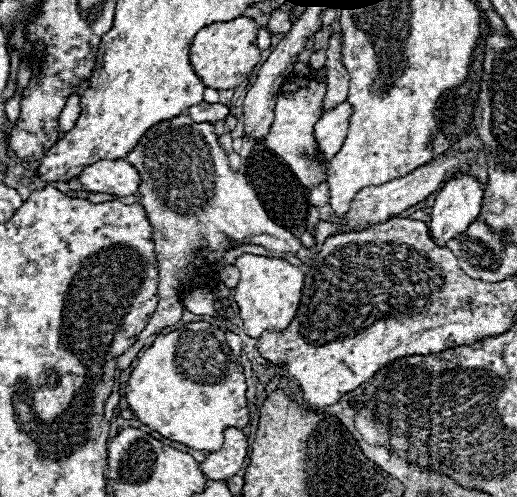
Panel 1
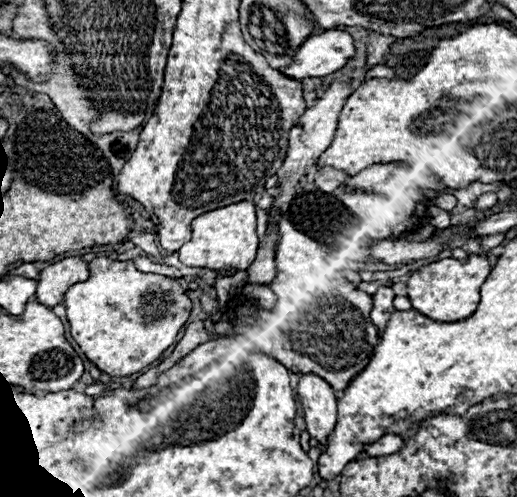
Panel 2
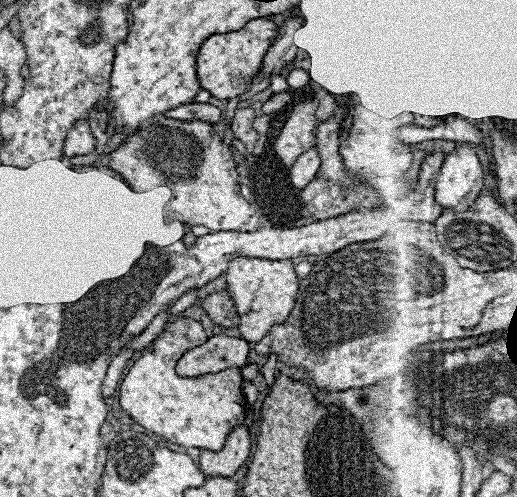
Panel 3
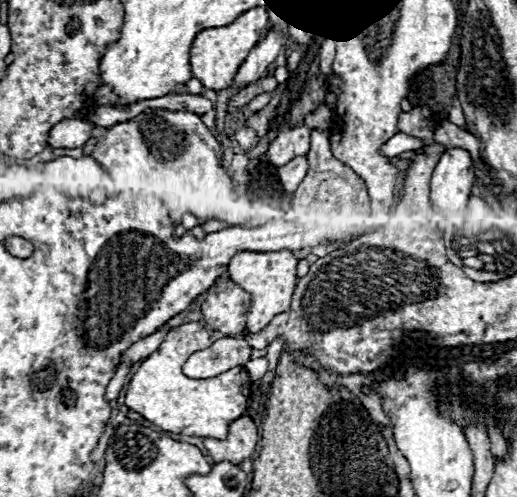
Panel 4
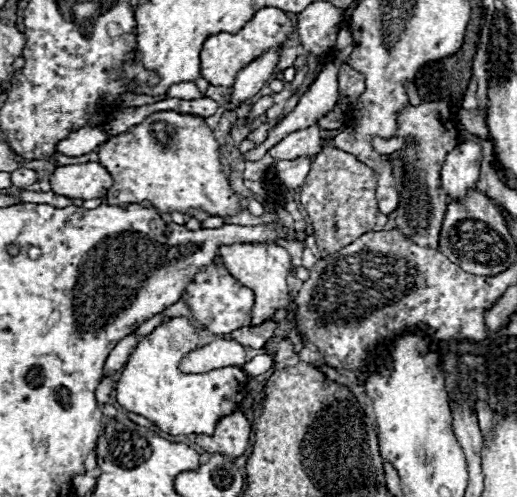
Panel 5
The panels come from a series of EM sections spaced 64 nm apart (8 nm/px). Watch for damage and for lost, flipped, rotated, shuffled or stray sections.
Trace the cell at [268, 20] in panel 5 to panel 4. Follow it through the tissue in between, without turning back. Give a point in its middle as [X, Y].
[217, 53]

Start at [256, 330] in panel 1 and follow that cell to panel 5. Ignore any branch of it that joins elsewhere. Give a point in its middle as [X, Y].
[264, 268]

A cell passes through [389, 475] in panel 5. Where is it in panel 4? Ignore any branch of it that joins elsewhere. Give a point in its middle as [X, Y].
[406, 493]

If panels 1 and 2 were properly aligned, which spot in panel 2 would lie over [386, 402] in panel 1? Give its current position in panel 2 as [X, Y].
[119, 112]

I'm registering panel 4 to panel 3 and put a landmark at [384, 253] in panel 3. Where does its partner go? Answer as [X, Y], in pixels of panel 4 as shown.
[385, 248]

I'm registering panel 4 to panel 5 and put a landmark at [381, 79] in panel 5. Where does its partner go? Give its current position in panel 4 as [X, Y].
[367, 82]

